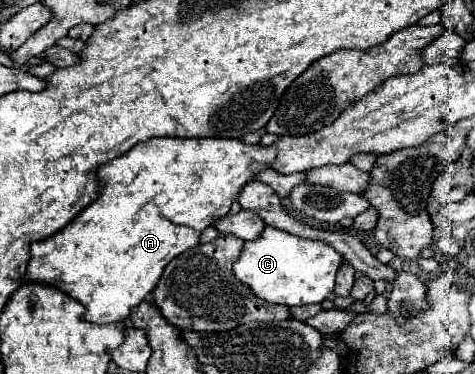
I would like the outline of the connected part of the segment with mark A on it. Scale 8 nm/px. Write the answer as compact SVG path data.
M152 138L146 144L138 144L128 154L118 156L116 160L106 162L104 166L100 166L98 178L100 178L104 190L102 190L100 198L92 206L86 206L68 226L64 226L52 238L38 240L38 242L30 244L30 260L28 260L28 268L26 268L26 274L22 278L22 284L38 282L38 284L48 284L48 286L54 286L54 288L62 290L64 294L72 296L74 300L78 300L86 308L86 312L84 312L84 320L86 322L92 322L92 324L116 324L116 322L122 322L122 320L126 320L130 316L132 308L136 308L152 292L152 288L158 284L158 280L160 280L160 276L164 272L164 266L172 258L182 254L184 250L194 248L200 242L200 232L204 228L212 226L214 218L224 216L230 210L234 198L240 194L242 186L254 174L266 170L268 162L272 162L274 158L276 158L276 148L272 148L272 146L260 146L260 144L250 146L250 144L244 144L240 140L230 140L230 138Z

